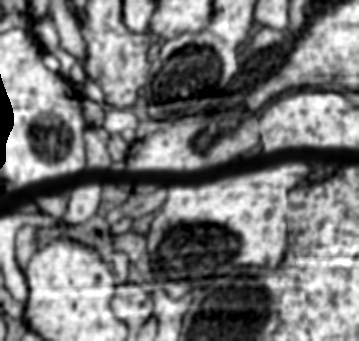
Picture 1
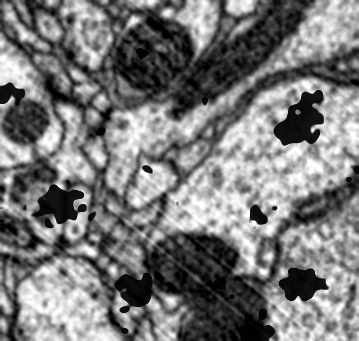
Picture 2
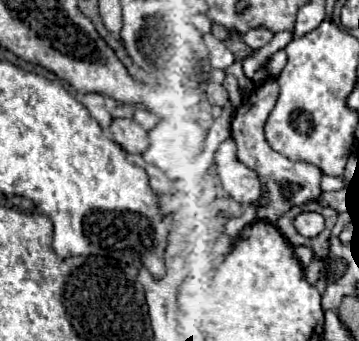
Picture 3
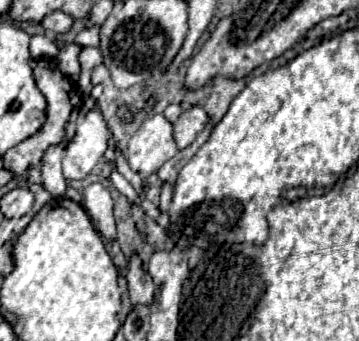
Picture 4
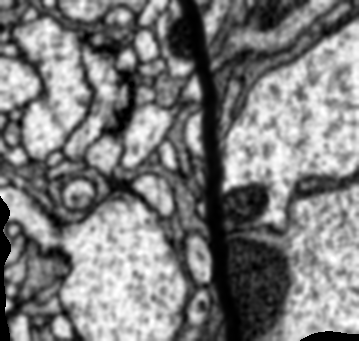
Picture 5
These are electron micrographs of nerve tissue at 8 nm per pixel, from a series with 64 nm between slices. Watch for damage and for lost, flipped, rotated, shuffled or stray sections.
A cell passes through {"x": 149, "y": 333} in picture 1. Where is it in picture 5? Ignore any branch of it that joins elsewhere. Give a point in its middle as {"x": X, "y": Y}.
{"x": 202, "y": 262}

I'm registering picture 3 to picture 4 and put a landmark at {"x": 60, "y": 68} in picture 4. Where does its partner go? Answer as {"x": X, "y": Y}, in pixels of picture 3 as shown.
{"x": 254, "y": 87}

